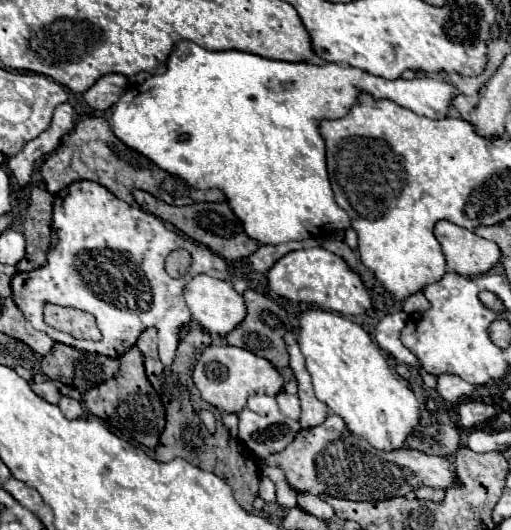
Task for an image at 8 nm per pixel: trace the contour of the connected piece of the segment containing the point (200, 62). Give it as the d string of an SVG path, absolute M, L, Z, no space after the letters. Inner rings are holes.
M180 40L172 54L168 56L168 66L164 74L154 74L148 80L144 80L142 84L128 88L126 94L122 94L122 98L114 104L112 110L112 130L114 134L132 150L144 154L146 158L150 158L156 166L160 166L162 170L180 176L182 180L186 180L190 186L198 188L198 190L208 190L208 188L220 188L226 194L226 200L230 204L230 208L234 210L234 214L238 214L238 220L242 222L246 234L250 238L254 238L258 244L284 244L290 240L304 240L310 236L328 236L334 234L338 230L346 230L350 228L350 216L336 204L334 200L334 192L328 180L328 172L326 172L326 146L324 146L324 138L318 130L318 124L326 118L334 120L334 118L342 118L350 112L352 106L356 106L360 102L360 94L370 94L374 100L392 100L402 108L412 110L414 114L420 116L428 116L428 118L444 118L448 114L448 106L450 100L454 98L454 88L450 84L444 84L440 80L428 78L428 76L418 76L412 80L404 80L404 78L396 78L396 80L386 80L374 74L368 74L364 70L358 70L354 66L344 66L344 64L332 64L326 62L322 66L312 64L312 62L284 62L284 60L270 60L270 58L262 58L258 54L252 52L242 52L242 50L222 50L222 52L212 52L206 50L190 40ZM180 134L186 134L188 140L180 140Z

